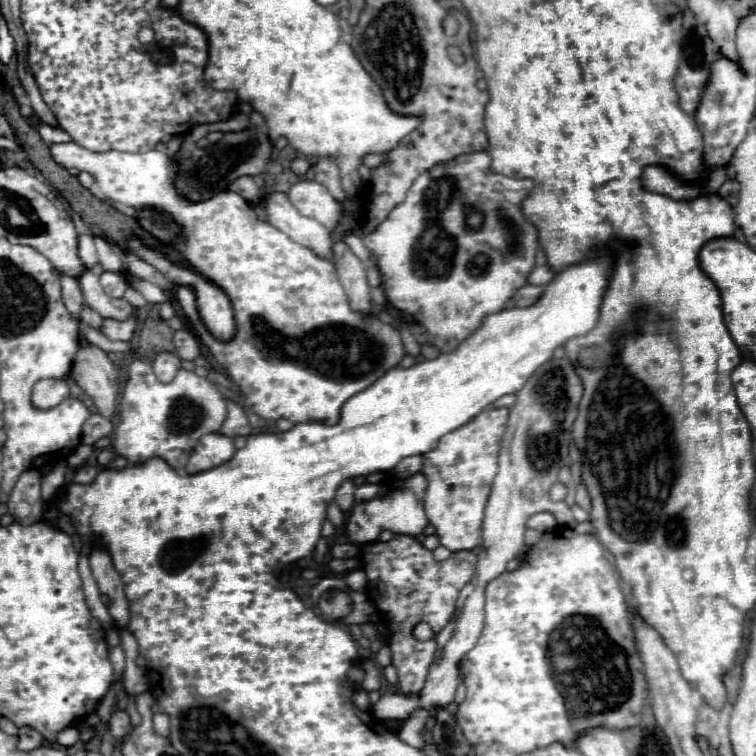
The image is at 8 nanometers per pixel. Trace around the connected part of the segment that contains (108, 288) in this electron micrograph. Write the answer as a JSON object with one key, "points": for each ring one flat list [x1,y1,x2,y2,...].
{"points":[[102,272,100,284,102,284,104,292,106,292,108,296,112,296,112,298,122,298,124,290,128,288,126,280,124,280,122,276,118,276,118,274,112,274,112,272]]}

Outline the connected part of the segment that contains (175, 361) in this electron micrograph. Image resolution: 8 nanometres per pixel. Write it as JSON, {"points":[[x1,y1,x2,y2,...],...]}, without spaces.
{"points":[[162,352,154,358,152,368,154,368,154,374,158,376,158,380,170,382,170,380,174,380,176,372,180,370,180,358,172,352]]}

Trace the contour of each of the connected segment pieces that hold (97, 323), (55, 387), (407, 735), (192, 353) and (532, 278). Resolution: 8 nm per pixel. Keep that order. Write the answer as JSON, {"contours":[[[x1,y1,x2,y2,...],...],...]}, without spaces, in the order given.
{"contours":[[[84,306,84,310,82,310,82,322,84,322,84,324,88,324,88,326,92,326,92,328,96,328,96,330,100,330,100,328,102,328,104,318,102,318,102,316,98,316,98,312,94,312,92,308]],[[40,380,32,388,32,406,38,410,48,410,58,406,68,396,70,390,64,380]],[[418,710,414,712,400,728,398,732,398,738,418,750,422,750,426,746,424,742,424,726,426,726,426,720,428,720,428,712,426,710]],[[186,328,174,332,174,348,176,348,176,354,182,360,194,360,194,358,200,356,198,342,196,342,196,338]],[[538,266,530,272,528,276,528,284,538,284,538,286,546,286,552,280,552,270,548,266]]]}

